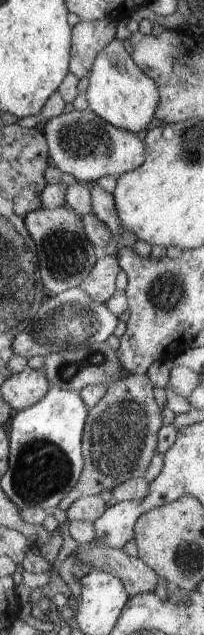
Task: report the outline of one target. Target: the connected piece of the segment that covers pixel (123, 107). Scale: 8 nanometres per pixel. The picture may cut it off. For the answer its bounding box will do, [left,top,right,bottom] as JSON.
[85,38,160,135]

